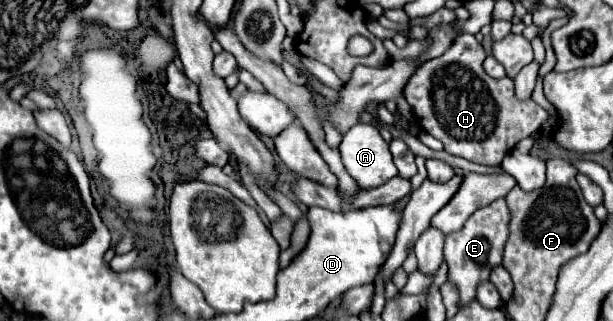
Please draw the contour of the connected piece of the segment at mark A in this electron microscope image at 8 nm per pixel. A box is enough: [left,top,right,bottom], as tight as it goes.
[339,124,397,188]

